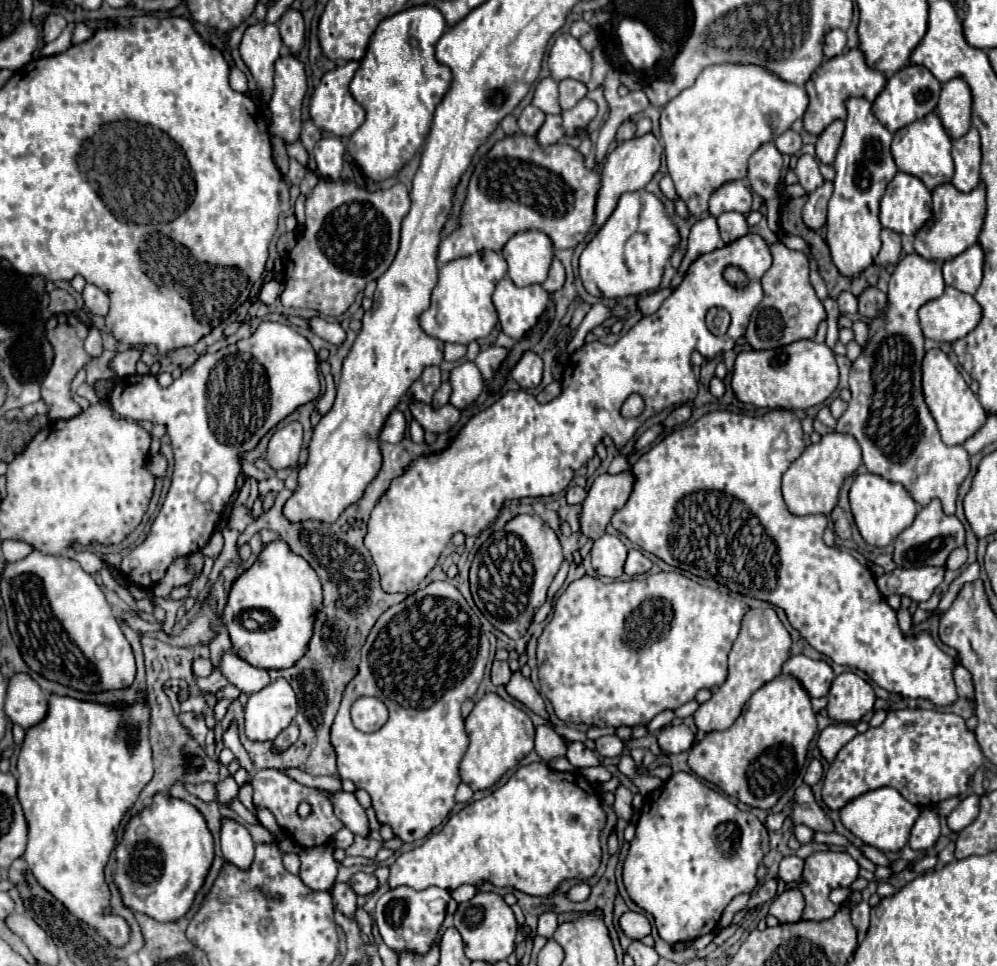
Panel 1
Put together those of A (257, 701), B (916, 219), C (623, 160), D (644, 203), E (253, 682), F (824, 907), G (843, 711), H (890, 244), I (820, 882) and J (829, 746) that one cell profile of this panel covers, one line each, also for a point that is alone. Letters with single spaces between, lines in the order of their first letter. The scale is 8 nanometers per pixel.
A
B
C
D
E
F I
G
H
J

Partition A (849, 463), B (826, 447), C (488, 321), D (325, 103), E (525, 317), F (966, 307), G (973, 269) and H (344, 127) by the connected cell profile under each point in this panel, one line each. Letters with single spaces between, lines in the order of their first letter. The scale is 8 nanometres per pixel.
A B
C
D H
E
F
G

